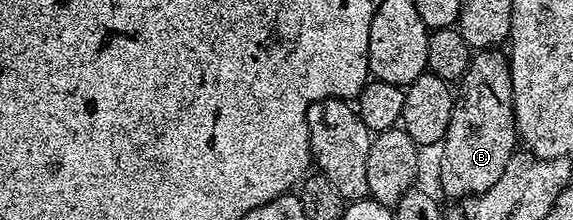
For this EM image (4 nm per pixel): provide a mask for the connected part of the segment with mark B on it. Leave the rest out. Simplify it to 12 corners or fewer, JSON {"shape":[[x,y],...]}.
{"shape":[[480,49],[457,86],[439,186],[470,199],[517,150],[508,55]]}

